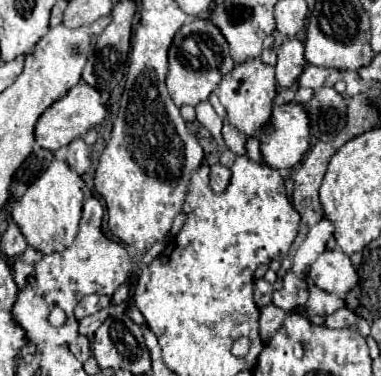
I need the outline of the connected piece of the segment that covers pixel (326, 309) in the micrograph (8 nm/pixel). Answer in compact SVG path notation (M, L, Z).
M308 287L308 301L306 301L304 307L306 307L306 311L312 313L312 315L326 317L326 315L332 315L336 309L344 307L344 301L342 301L338 295L320 291L320 289L316 289L316 287Z

